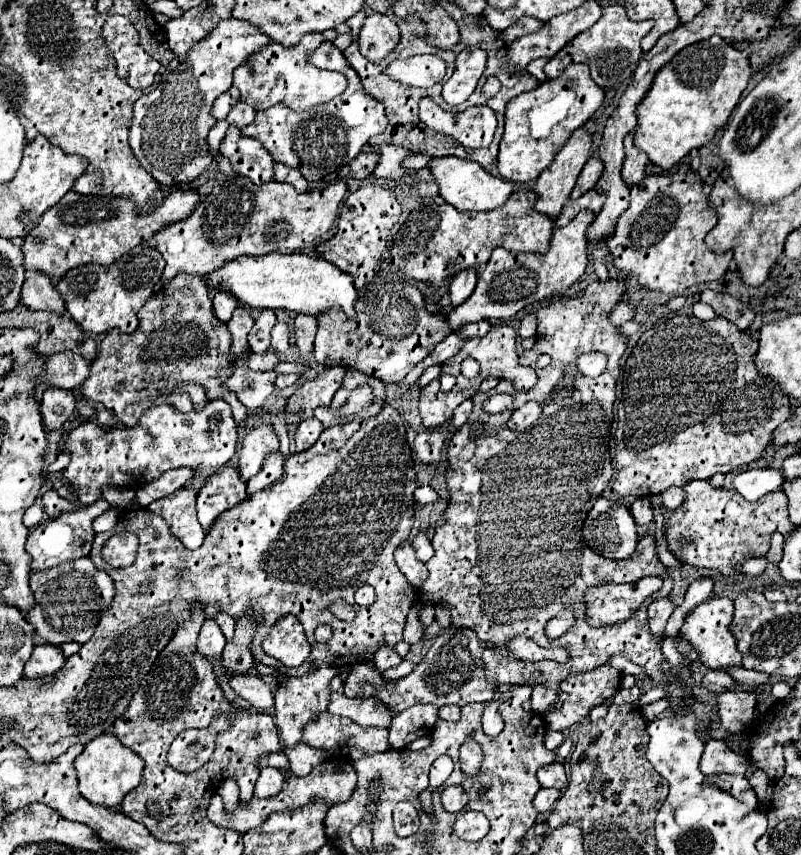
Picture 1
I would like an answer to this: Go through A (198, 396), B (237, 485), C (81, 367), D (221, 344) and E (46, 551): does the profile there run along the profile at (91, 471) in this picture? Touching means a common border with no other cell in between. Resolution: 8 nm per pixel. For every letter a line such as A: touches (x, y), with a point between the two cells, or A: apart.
A: touches (200, 407)
B: touches (215, 473)
C: apart
D: touches (140, 415)
E: touches (93, 501)

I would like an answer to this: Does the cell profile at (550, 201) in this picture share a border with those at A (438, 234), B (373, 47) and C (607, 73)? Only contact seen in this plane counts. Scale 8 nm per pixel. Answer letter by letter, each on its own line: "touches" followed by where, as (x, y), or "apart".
A: touches (537, 210)
B: apart
C: apart

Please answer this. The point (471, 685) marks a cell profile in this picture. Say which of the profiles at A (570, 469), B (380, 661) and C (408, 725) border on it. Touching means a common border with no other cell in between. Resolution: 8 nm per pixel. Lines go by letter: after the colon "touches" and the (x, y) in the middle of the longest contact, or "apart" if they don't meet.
A: touches (485, 668)
B: touches (375, 667)
C: touches (417, 704)

